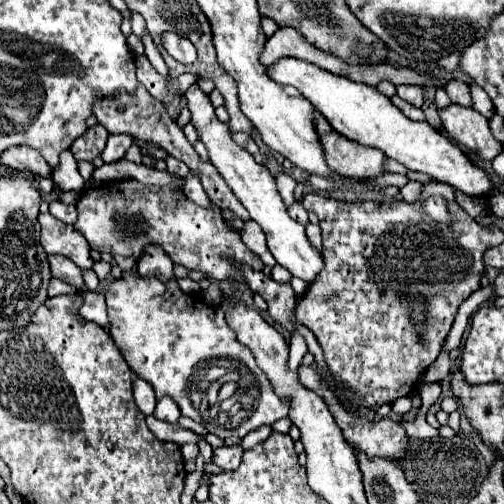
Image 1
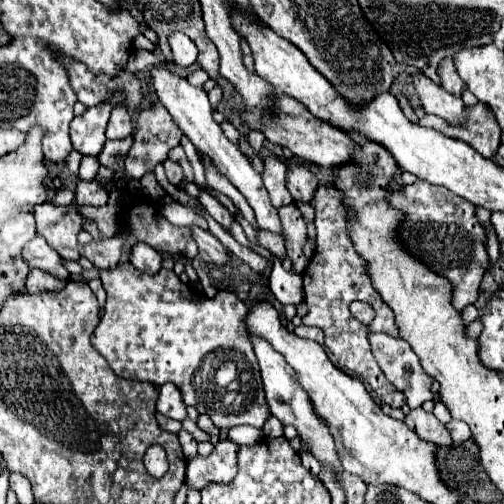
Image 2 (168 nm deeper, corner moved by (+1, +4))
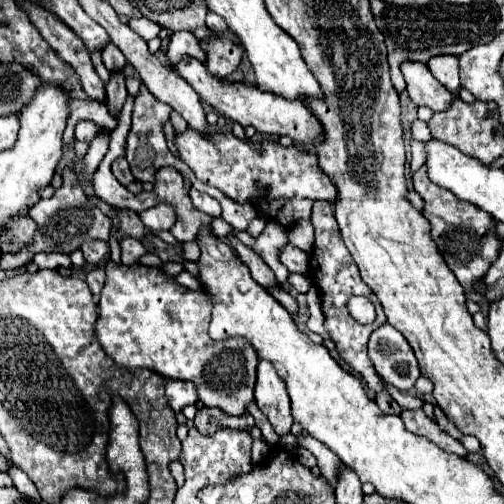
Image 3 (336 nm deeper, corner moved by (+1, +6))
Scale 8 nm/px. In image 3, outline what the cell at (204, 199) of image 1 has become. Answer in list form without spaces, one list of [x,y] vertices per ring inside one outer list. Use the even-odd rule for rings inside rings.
[[[228,236],[228,240],[230,240],[230,244],[234,246],[234,250],[238,252],[240,260],[250,268],[252,278],[254,278],[260,286],[264,286],[264,288],[268,288],[268,290],[272,290],[272,288],[280,288],[280,290],[282,290],[282,284],[274,278],[274,272],[268,268],[268,264],[266,264],[252,248],[244,246],[244,244],[242,244],[240,240],[236,240],[234,236]]]

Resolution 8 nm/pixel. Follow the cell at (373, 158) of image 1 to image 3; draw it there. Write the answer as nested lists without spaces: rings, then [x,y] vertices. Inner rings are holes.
[[[182,58],[174,66],[174,70],[196,90],[202,102],[210,104],[218,114],[240,122],[244,128],[254,126],[258,132],[270,134],[270,136],[290,136],[298,144],[314,144],[316,140],[322,140],[322,126],[320,122],[308,112],[306,104],[302,100],[286,100],[282,96],[276,96],[266,90],[258,90],[256,86],[230,82],[226,78],[212,76],[206,70],[206,64],[202,64],[196,58]]]

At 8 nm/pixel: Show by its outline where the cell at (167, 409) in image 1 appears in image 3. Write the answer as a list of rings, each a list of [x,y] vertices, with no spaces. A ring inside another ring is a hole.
[[[168,380],[166,384],[166,396],[170,402],[170,408],[180,412],[188,404],[198,402],[198,390],[194,390],[192,382],[178,382],[178,380]]]

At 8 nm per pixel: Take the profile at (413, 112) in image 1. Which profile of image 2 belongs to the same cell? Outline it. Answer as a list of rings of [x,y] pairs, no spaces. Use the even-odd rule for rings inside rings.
[[[478,102],[476,106],[466,108],[466,116],[468,116],[468,120],[462,126],[452,126],[446,120],[432,116],[432,114],[424,114],[418,124],[434,128],[450,138],[464,140],[476,152],[480,152],[484,158],[492,158],[496,154],[496,148],[500,146],[500,132],[502,132],[496,122],[494,112],[490,112],[490,108],[486,104]]]

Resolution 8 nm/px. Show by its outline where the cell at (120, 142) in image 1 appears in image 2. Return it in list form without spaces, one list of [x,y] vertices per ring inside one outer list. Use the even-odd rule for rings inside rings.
[[[122,104],[114,106],[108,128],[106,128],[106,138],[108,140],[124,140],[128,136],[132,136],[134,128],[132,128],[132,120],[130,114],[126,112],[126,108],[122,108]]]

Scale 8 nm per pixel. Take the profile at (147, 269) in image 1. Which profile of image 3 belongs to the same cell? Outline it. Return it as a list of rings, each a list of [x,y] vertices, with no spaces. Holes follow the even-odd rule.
[[[130,236],[120,240],[120,248],[122,248],[122,264],[126,264],[126,266],[136,264],[138,258],[146,254],[146,248],[142,246],[142,242],[136,238],[130,238]]]

